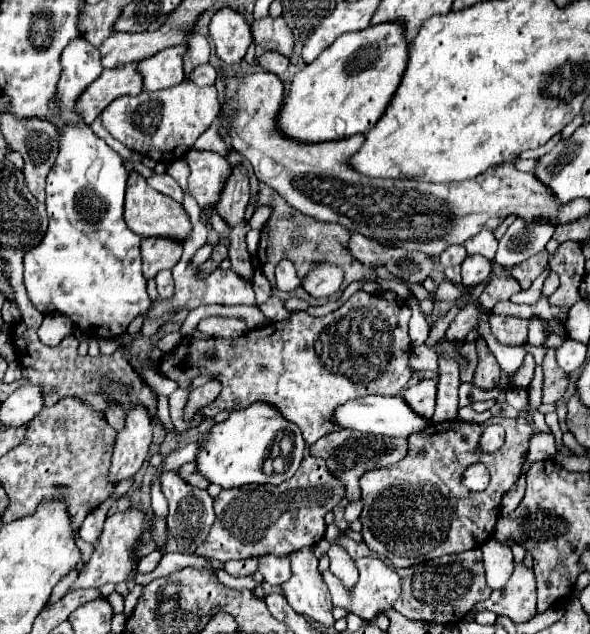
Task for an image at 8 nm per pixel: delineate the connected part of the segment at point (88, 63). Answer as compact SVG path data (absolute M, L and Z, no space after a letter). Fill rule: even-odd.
M76 37L66 45L60 55L62 63L62 77L58 83L58 97L52 103L52 109L60 107L60 115L54 115L50 121L60 129L60 153L56 159L54 169L46 181L46 209L48 209L48 229L42 241L26 251L24 255L24 285L28 291L28 299L32 305L48 315L48 313L62 313L76 323L76 327L92 337L116 339L126 333L128 325L136 317L146 317L152 309L154 301L148 297L146 279L142 277L140 269L140 237L132 233L124 221L124 191L130 171L140 173L142 177L150 177L152 169L142 165L140 161L122 159L116 151L112 151L102 139L98 139L92 129L74 113L76 99L80 93L102 73L100 51L90 45L84 37Z

